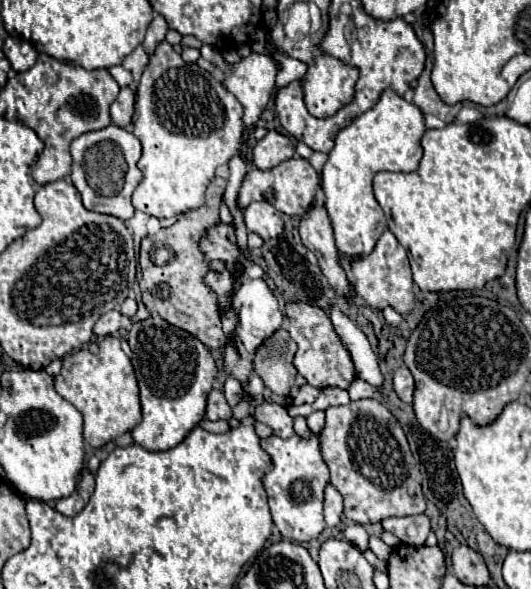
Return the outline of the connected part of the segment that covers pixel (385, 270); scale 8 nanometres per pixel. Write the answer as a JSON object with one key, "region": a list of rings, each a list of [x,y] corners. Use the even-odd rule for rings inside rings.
{"region":[[[386,230],[380,236],[380,240],[376,242],[370,254],[352,258],[352,274],[354,274],[354,290],[368,302],[368,306],[378,310],[384,310],[390,306],[402,316],[414,310],[414,292],[412,292],[414,280],[412,280],[412,270],[408,262],[408,252],[390,230]]]}

